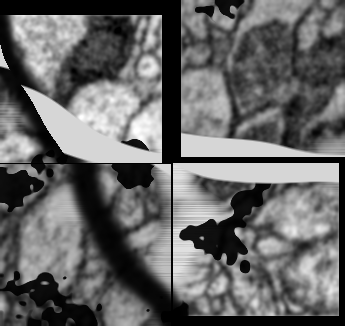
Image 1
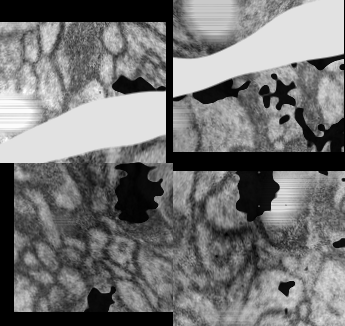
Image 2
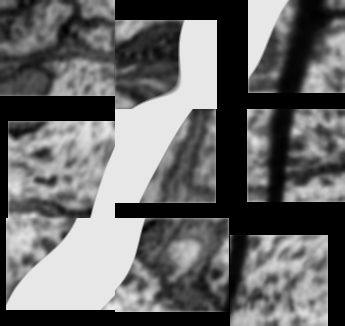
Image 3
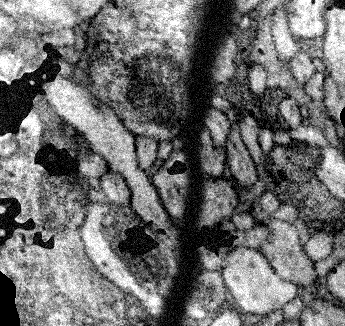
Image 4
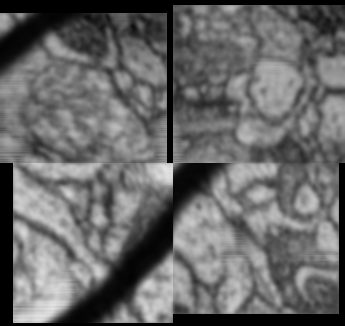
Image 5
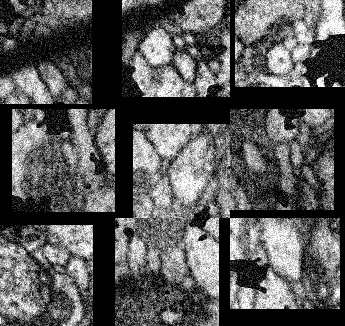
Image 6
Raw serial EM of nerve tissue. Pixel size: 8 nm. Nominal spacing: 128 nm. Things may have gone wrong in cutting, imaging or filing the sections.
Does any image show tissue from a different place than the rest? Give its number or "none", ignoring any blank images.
3

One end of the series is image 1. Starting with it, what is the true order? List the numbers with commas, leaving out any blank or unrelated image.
1, 2, 5, 6, 4

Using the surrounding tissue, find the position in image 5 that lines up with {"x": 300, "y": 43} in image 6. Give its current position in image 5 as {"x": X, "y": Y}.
{"x": 318, "y": 188}

